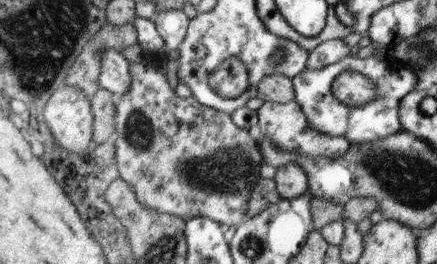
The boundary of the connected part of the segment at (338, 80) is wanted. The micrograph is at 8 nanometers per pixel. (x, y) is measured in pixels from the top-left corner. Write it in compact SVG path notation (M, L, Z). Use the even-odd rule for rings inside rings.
M345 70L333 78L331 93L347 107L361 107L372 102L377 95L375 84L362 73Z

